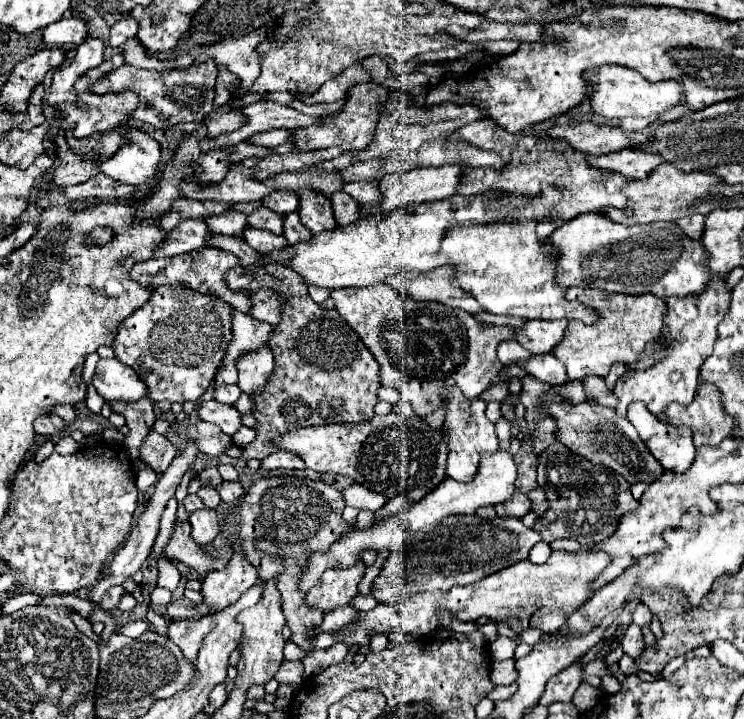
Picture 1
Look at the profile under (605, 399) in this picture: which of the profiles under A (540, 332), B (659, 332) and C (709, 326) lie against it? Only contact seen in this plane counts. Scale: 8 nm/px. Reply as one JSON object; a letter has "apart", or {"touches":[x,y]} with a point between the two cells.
{"A":"apart","B":{"touches":[592,374]},"C":{"touches":[615,397]}}

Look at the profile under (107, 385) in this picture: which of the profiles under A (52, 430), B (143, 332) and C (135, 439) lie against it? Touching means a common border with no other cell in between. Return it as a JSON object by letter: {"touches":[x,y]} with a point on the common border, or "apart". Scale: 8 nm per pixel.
{"A":"apart","B":{"touches":[135,373]},"C":{"touches":[128,401]}}

